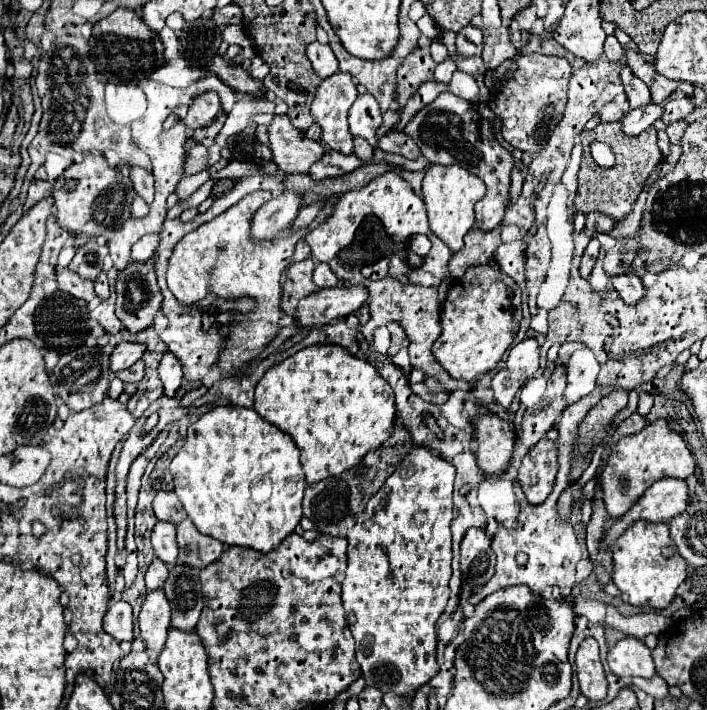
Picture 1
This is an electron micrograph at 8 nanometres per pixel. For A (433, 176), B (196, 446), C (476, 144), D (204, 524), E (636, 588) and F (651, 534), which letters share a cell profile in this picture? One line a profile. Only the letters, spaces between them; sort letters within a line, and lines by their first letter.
A
B D
C
E F

